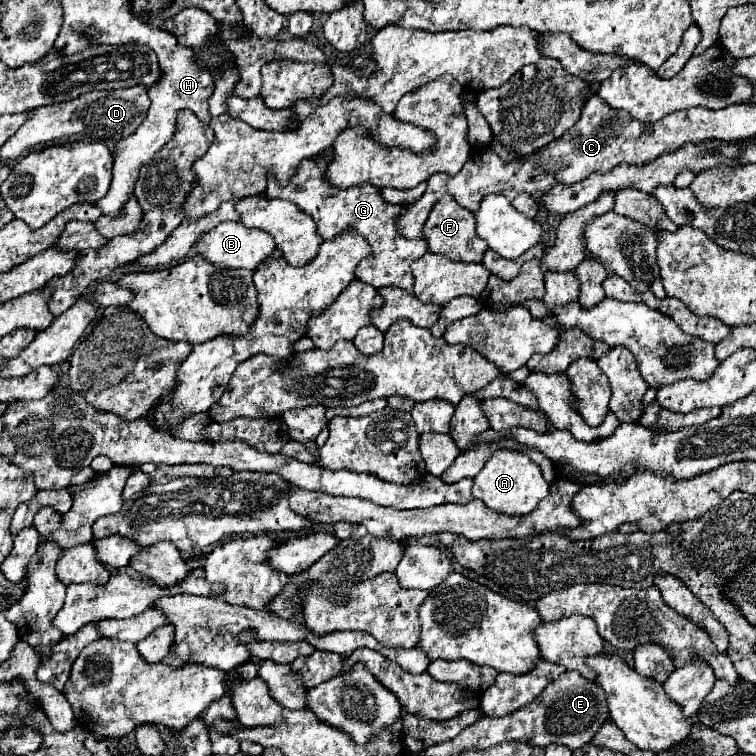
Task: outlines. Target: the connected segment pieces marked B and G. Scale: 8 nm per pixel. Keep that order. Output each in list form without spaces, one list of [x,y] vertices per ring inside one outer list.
[[[240,221],[220,223],[196,243],[196,251],[202,257],[206,257],[210,263],[232,267],[232,269],[256,269],[266,257],[270,257],[270,253],[274,253],[274,249],[276,249],[276,243],[270,237],[270,233],[262,229],[248,229]]]
[[[330,153],[322,155],[322,161],[302,161],[302,165],[298,165],[298,173],[290,179],[290,185],[284,187],[278,185],[278,181],[268,181],[266,197],[288,199],[298,209],[312,215],[314,221],[318,223],[318,233],[324,241],[336,237],[346,229],[360,233],[370,243],[372,257],[364,259],[358,265],[356,277],[374,287],[394,285],[410,291],[414,285],[410,265],[428,251],[428,243],[422,239],[406,239],[396,231],[396,217],[400,215],[402,207],[386,203],[384,197],[380,195],[380,189],[374,189],[374,185],[358,185],[354,189],[332,189],[332,185],[326,185],[328,165]]]

